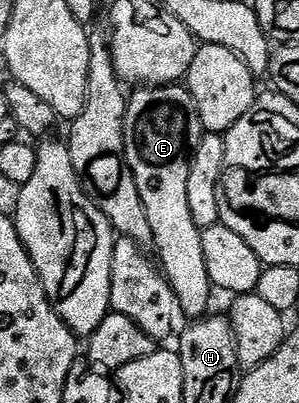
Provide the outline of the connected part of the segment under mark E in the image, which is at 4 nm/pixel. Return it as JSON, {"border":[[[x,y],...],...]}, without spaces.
{"border":[[[181,83],[141,87],[136,92],[125,107],[125,162],[131,167],[135,187],[139,187],[143,211],[147,211],[147,223],[151,223],[151,245],[157,248],[155,257],[169,280],[177,308],[189,319],[200,319],[210,312],[209,300],[215,287],[207,275],[207,259],[203,259],[201,230],[191,219],[187,203],[189,164],[203,136],[199,111]]]}

